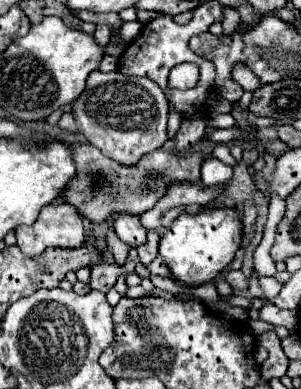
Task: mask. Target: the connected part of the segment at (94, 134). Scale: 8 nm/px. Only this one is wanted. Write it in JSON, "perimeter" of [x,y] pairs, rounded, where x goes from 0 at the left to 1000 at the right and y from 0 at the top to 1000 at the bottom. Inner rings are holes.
{"perimeter":[[[319,180],[292,195],[286,231],[239,267],[239,293],[266,344],[392,422],[458,422],[472,401],[538,380],[558,360],[558,257],[532,221],[492,201],[419,195],[392,180],[352,190]]]}

